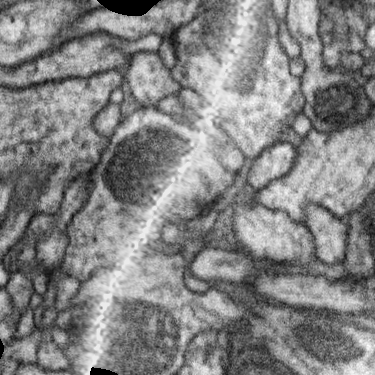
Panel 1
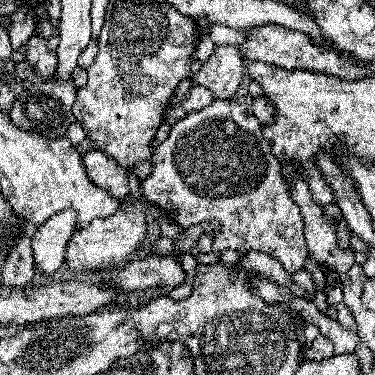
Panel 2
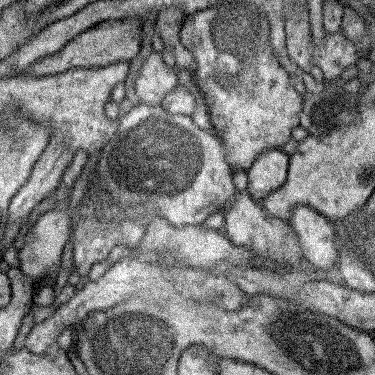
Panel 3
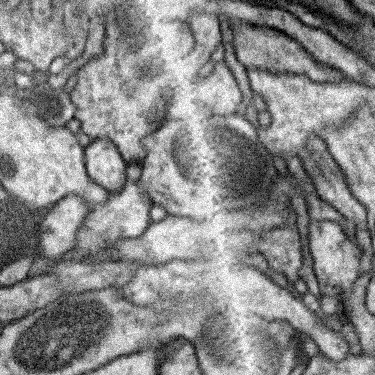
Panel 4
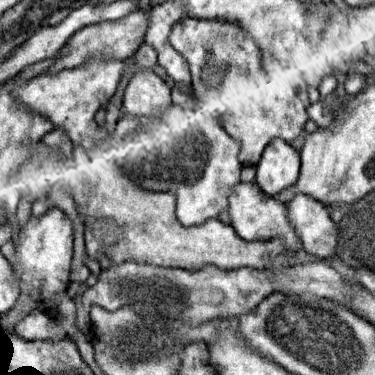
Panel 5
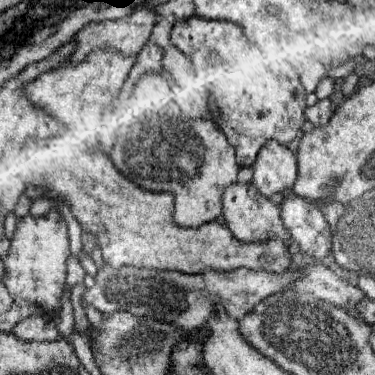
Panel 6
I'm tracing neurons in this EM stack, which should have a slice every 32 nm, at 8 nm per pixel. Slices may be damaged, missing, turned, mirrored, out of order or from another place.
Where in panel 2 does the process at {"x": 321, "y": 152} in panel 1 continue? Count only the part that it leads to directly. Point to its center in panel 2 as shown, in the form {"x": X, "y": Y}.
{"x": 38, "y": 177}

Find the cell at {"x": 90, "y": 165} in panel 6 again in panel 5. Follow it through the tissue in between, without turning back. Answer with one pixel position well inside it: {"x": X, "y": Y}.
{"x": 148, "y": 232}

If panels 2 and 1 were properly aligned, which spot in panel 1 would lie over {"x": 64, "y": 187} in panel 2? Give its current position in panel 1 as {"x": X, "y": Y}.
{"x": 313, "y": 179}

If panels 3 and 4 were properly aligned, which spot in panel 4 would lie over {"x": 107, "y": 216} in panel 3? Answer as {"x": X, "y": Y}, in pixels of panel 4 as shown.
{"x": 268, "y": 224}

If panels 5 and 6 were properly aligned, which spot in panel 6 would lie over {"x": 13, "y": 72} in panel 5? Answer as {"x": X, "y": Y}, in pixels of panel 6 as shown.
{"x": 16, "y": 70}

